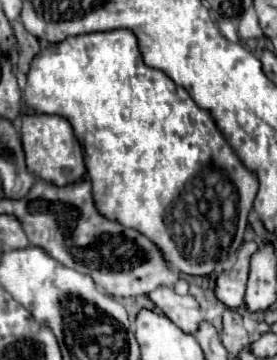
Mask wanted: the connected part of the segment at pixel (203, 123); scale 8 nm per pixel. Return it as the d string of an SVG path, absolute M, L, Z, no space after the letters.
M115 29L115 31L105 31L105 33L87 33L87 35L77 35L77 37L69 37L59 45L53 45L49 51L41 51L29 69L27 75L27 89L25 89L25 103L29 107L33 107L37 113L47 113L47 115L59 115L63 119L67 119L81 143L83 155L85 155L85 165L87 165L87 175L93 183L93 199L95 199L95 207L97 211L107 217L107 219L115 219L119 221L123 227L135 229L139 233L143 233L147 239L151 239L163 253L163 259L169 263L169 267L173 271L181 271L187 275L211 275L217 269L217 261L221 259L221 255L229 255L231 261L235 259L235 253L239 249L239 245L243 243L243 235L245 235L245 227L247 227L247 215L253 207L253 199L257 195L257 175L253 171L249 171L241 159L237 157L237 153L231 149L231 145L225 141L225 137L221 135L213 115L207 109L201 109L191 95L175 85L163 71L159 69L151 69L143 63L139 47L137 47L137 39L129 29Z

